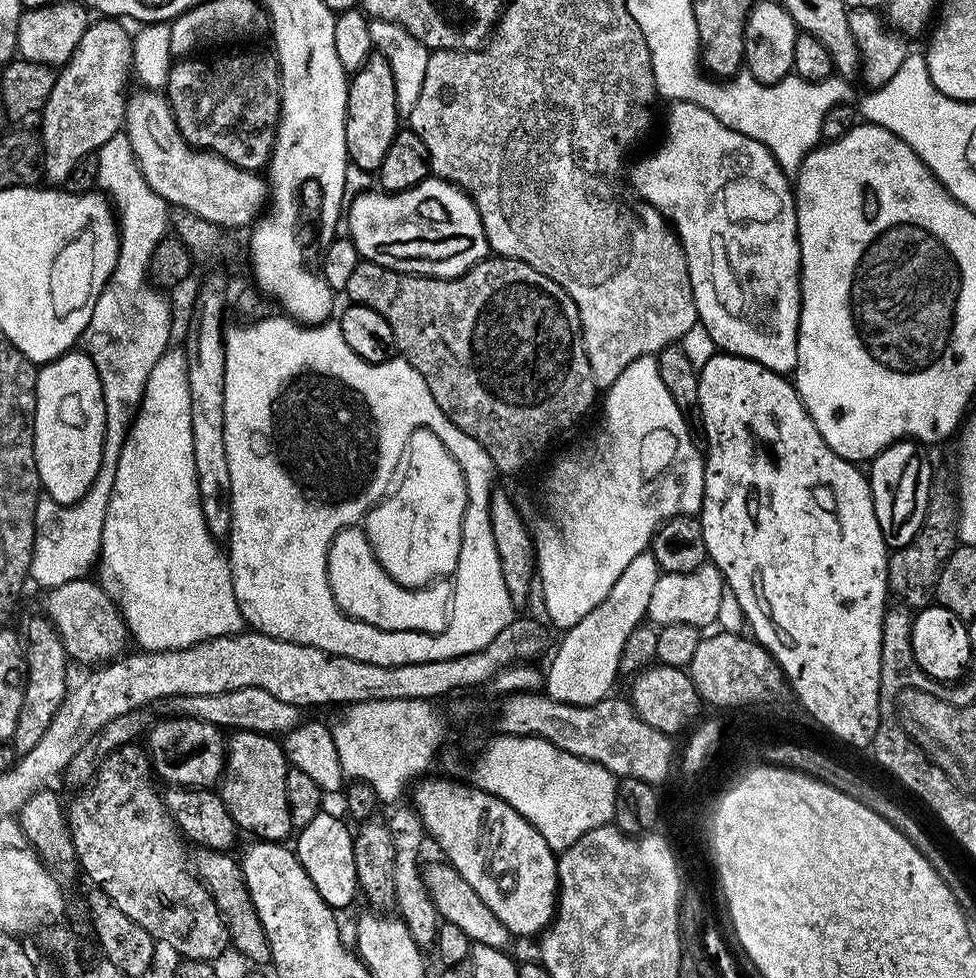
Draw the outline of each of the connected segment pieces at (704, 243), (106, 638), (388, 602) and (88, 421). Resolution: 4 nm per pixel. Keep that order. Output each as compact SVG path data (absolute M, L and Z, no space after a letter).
M689 100L673 103L669 108L668 133L657 152L633 166L631 191L657 208L680 237L688 259L698 324L708 331L709 338L720 347L717 349L730 356L750 358L781 374L795 373L800 325L800 243L793 185L766 146L722 126L710 110Z
M81 577L66 582L63 586L51 588L45 593L45 615L58 629L67 657L84 664L92 662L94 662L93 664L100 664L111 661L123 653L124 649L122 648L126 642L128 643L127 624L124 622L117 603L103 585L100 585L98 582L97 584L90 581L90 578Z
M363 527L341 528L328 547L328 588L334 599L356 616L370 620L386 628L426 628L442 632L450 620L453 583L448 580L436 581L421 588L405 588L394 582L376 557L376 551L368 540Z
M66 352L37 371L34 462L38 466L40 487L50 499L60 504L74 504L90 490L99 472L105 430L102 382L87 352Z

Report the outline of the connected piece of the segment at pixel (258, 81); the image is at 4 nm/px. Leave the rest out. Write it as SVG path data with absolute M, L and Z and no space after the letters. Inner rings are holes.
M236 52L233 56L216 56L213 60L196 59L177 59L168 75L168 105L182 138L192 147L226 158L226 162L239 168L251 172L263 169L272 158L276 127L280 124L280 65L275 55Z

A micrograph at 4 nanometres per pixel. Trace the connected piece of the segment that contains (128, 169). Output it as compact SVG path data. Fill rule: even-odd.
M118 131L110 142L106 142L100 151L95 153L98 158L99 191L107 195L117 217L120 230L120 242L134 246L134 250L142 250L142 258L146 260L146 250L154 254L154 246L163 236L170 232L170 205L167 204L146 182L142 170L136 161L134 146L130 146L130 138L124 131Z

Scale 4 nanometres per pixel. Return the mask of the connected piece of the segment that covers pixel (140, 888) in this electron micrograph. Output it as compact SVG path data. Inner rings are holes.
M136 742L123 744L104 757L96 769L96 775L87 787L80 790L85 792L78 793L72 805L67 805L66 815L68 827L72 829L76 860L84 867L85 874L96 883L93 885L107 894L114 906L126 914L126 918L138 922L138 926L152 935L153 940L161 945L169 944L184 960L219 961L219 956L230 948L228 927L224 925L222 914L203 879L190 867L190 856L184 853L186 844L180 829L164 805L161 789L156 789L151 759L147 751L138 745Z

